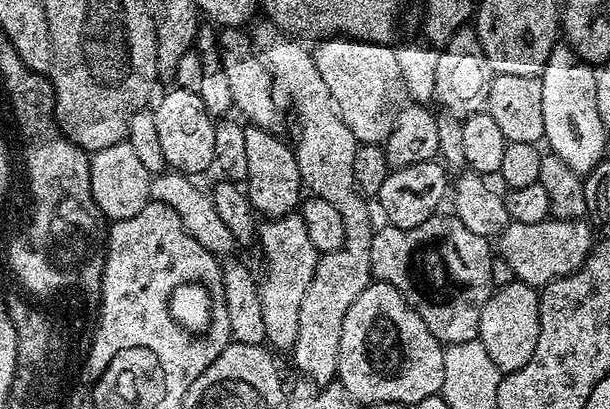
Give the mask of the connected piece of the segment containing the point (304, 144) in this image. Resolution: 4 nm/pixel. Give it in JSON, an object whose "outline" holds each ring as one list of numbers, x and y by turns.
{"outline":[[266,17,260,18,251,29,249,38,252,48,269,69,271,78,277,81,278,90,282,94,284,91,291,102,291,111,295,114,293,150,301,169,304,188,314,198,329,201,329,205,341,213,341,221,345,223,343,244,320,258,313,281,309,281,309,289,305,289,301,318,297,321,297,341,289,352,289,358,295,362,304,380,315,385,326,385,337,375,341,325,345,325,345,313,349,313,349,305,353,305,353,301,357,301,357,297,361,297,363,290,373,281,371,211,367,208,368,200,353,177,353,153,357,144,353,133,349,133,349,125,345,125,341,117,341,109,337,109,337,100,333,98,333,93,329,93,325,80,317,70,314,54,308,48,306,51,298,38,288,35]]}

